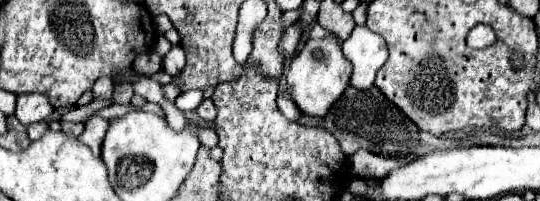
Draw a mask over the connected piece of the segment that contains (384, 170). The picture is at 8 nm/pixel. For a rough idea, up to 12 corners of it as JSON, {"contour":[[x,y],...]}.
{"contour":[[357,150],[349,158],[355,176],[381,180],[391,170],[417,160],[407,158],[383,158],[367,150]]}

